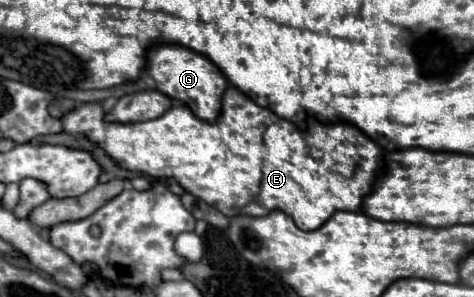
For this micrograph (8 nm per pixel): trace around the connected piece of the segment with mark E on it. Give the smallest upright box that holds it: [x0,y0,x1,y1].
[60,85,382,231]

